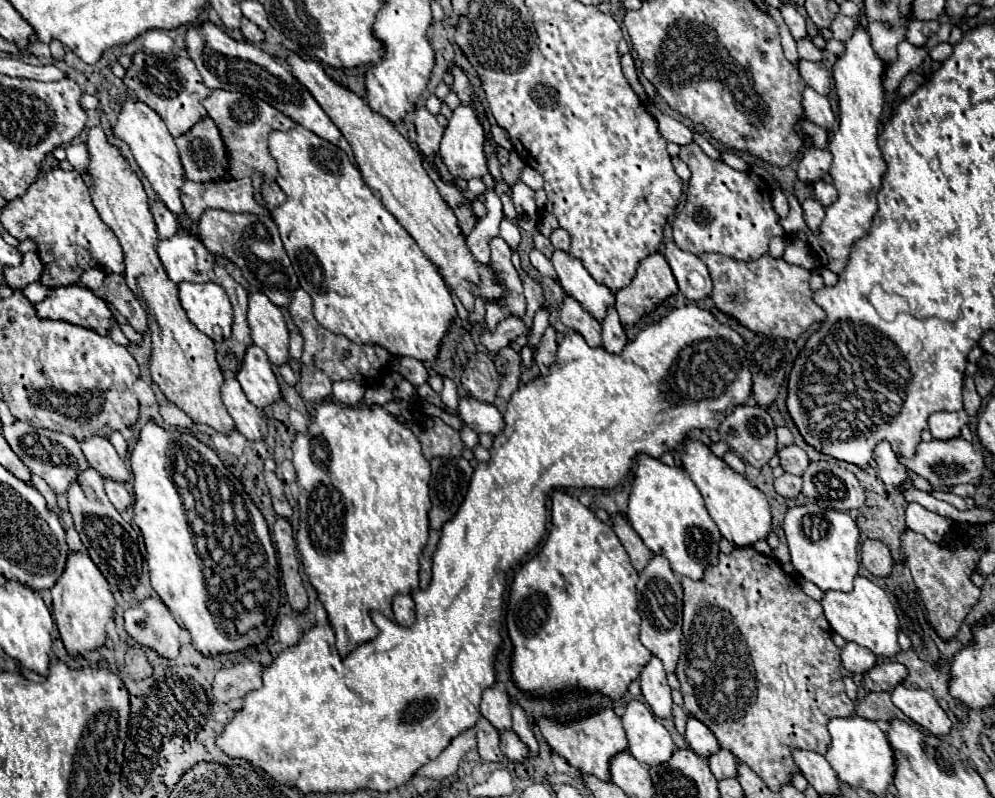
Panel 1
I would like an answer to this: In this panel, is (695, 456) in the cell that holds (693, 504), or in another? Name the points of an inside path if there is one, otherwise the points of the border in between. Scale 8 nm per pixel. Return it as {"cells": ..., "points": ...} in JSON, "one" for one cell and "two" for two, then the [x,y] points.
{"cells":"two","points":[[681,467],[688,473],[692,482],[694,482],[700,494],[702,494],[706,508],[712,520],[718,526],[723,539]]}

